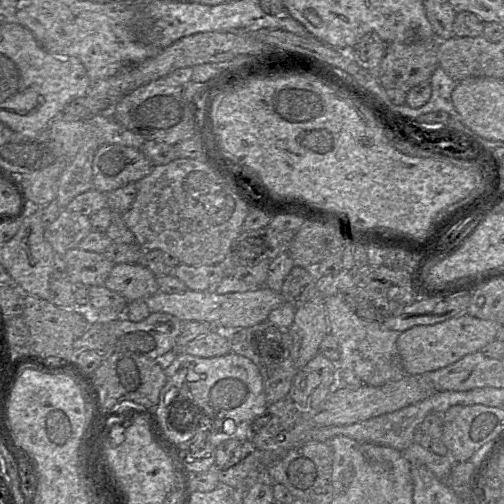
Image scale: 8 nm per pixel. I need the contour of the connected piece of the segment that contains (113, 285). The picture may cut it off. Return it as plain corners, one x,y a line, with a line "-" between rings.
138,263
114,264
104,286
128,302
144,300
158,292
156,276

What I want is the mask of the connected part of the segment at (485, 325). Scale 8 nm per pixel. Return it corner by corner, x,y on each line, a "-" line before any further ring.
467,313
432,325
414,326
397,338
397,350
407,375
423,375
447,367
464,356
481,351
496,340
497,322
480,319

